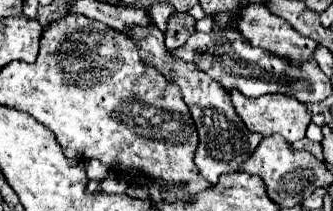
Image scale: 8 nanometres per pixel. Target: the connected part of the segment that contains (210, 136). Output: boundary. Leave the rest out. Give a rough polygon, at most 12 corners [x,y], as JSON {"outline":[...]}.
{"outline":[[133,26],[141,58],[181,88],[209,184],[239,172],[263,136],[237,116],[229,92],[171,56],[157,26]]}

